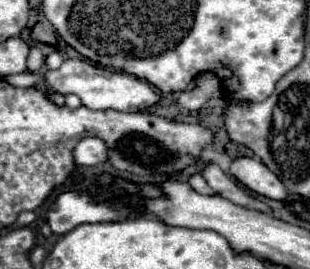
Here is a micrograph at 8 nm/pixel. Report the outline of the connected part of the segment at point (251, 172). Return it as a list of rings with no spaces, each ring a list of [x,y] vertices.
[[[236,158],[230,166],[232,176],[242,182],[252,192],[272,198],[272,200],[284,200],[288,196],[284,184],[270,172],[260,160],[256,158]]]

